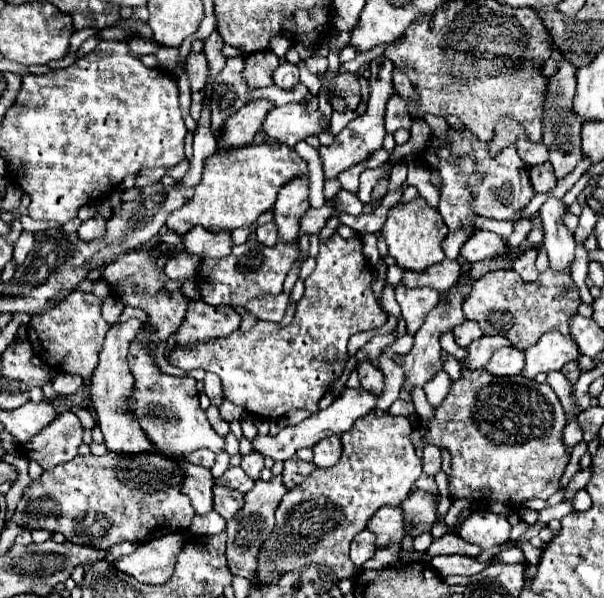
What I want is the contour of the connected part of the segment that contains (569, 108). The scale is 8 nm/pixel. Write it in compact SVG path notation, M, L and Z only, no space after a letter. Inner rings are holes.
M561 55L561 69L549 79L549 93L545 99L545 117L543 117L543 141L549 147L549 161L555 167L557 177L565 177L581 161L581 121L573 113L575 97L575 67Z

